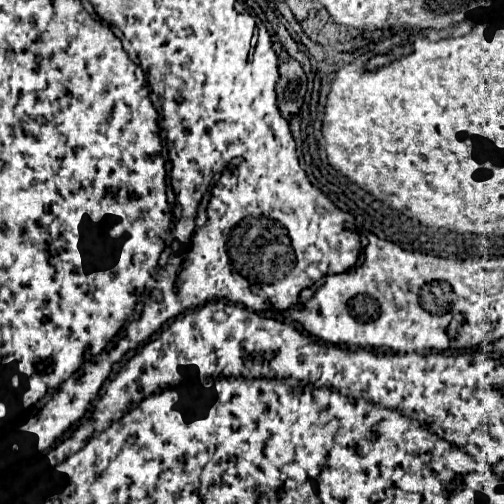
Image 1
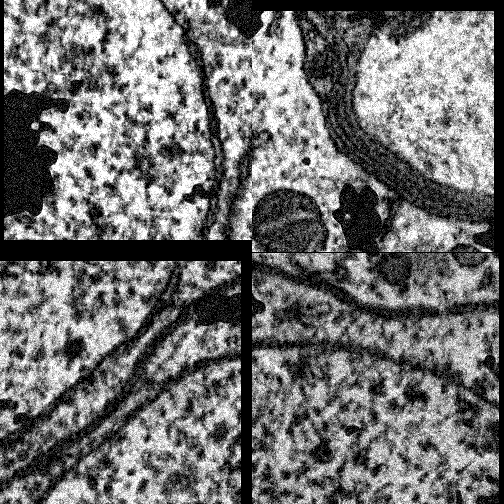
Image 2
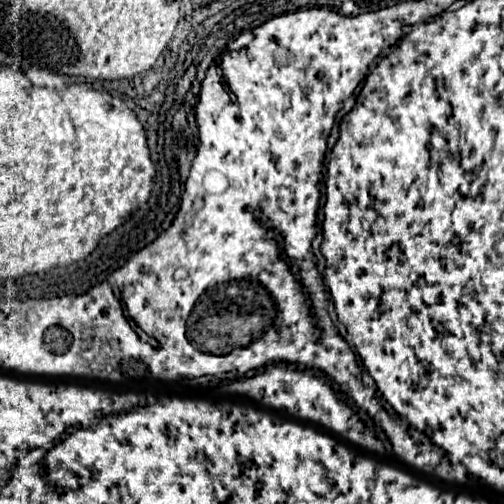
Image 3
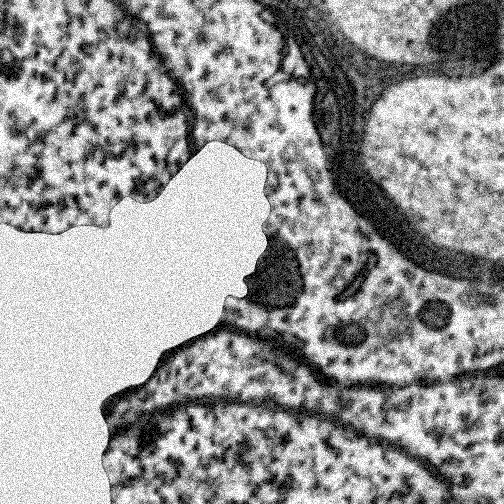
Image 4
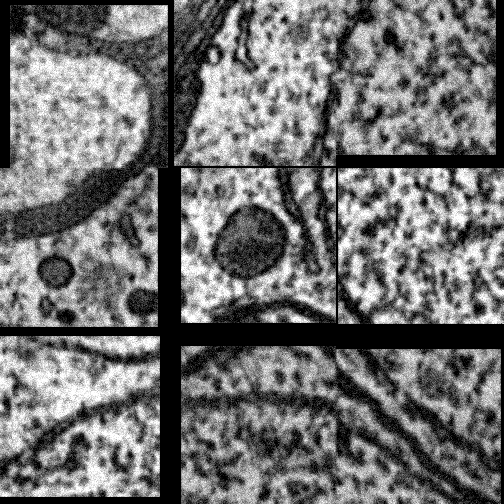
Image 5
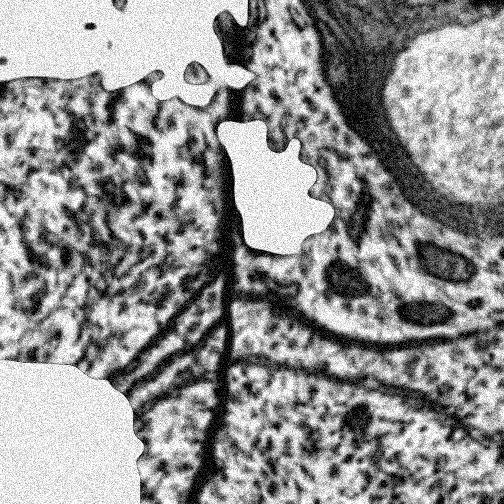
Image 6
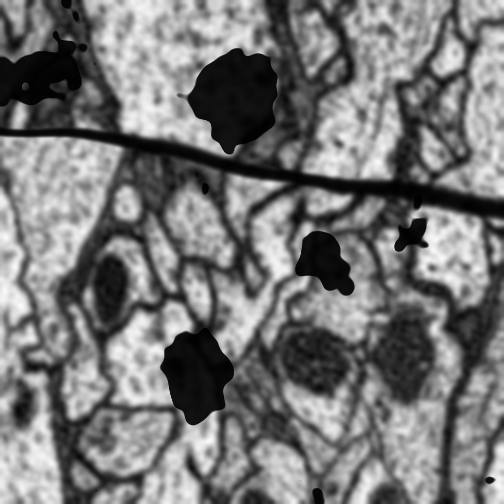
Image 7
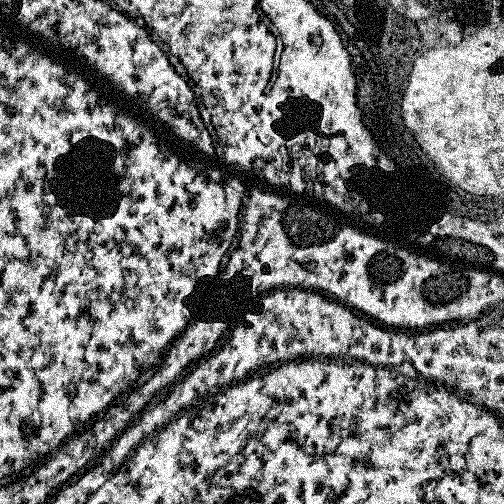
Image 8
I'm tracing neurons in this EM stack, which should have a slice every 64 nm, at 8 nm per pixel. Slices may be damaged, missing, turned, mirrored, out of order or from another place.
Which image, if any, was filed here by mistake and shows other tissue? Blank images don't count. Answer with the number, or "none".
7

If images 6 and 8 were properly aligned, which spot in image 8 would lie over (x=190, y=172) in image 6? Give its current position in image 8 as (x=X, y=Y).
(x=166, y=156)

